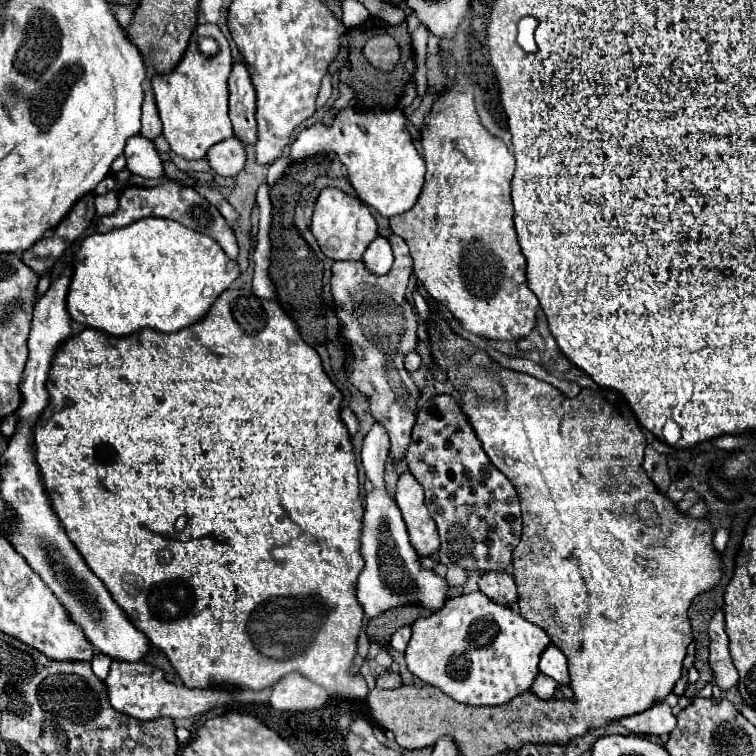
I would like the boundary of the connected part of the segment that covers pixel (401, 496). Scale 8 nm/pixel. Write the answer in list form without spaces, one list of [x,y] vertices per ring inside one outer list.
[[[410,473],[400,475],[396,487],[396,503],[408,527],[410,543],[420,557],[430,557],[438,551],[438,531],[434,519],[424,505],[424,491]]]

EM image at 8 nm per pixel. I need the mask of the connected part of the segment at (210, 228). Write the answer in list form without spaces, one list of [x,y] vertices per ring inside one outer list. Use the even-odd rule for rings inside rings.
[[[164,183],[158,187],[136,187],[136,185],[128,185],[120,191],[118,195],[118,209],[110,215],[102,215],[96,219],[96,231],[98,233],[108,233],[110,229],[116,227],[124,227],[130,225],[142,217],[164,217],[164,219],[172,219],[182,223],[188,229],[194,229],[202,235],[212,237],[230,259],[238,257],[238,241],[234,235],[234,229],[226,223],[226,219],[220,215],[220,211],[208,203],[204,197],[200,197],[192,187],[182,187],[176,183]]]

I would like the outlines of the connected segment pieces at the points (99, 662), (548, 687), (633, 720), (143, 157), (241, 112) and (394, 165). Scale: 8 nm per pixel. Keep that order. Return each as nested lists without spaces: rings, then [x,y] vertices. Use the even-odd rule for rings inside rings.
[[[94,655],[94,657],[92,657],[92,669],[94,669],[94,675],[96,675],[98,679],[104,681],[106,675],[108,675],[110,663],[112,663],[112,659],[106,657],[106,655]]]
[[[542,673],[536,677],[536,681],[534,681],[534,685],[532,685],[532,691],[534,691],[540,699],[552,699],[554,693],[556,693],[556,689],[558,689],[558,683],[556,683],[554,679],[542,675]]]
[[[658,701],[642,713],[618,719],[618,723],[636,735],[666,735],[676,727],[676,717],[666,701]]]
[[[134,135],[132,139],[128,139],[124,155],[126,169],[132,175],[140,175],[144,179],[154,179],[162,175],[162,159],[158,157],[154,143],[144,139],[142,135]]]
[[[244,63],[232,67],[228,79],[230,87],[230,119],[234,125],[234,137],[244,145],[256,143],[256,93]]]
[[[354,107],[342,109],[332,125],[314,123],[304,129],[292,143],[292,159],[304,161],[316,155],[334,153],[346,167],[348,179],[358,197],[384,217],[406,213],[416,201],[424,185],[424,159],[412,145],[406,131],[406,117],[400,109],[370,109],[360,111]]]

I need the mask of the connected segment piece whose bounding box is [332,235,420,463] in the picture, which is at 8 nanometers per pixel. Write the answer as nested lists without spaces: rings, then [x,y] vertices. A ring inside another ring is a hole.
[[[390,235],[388,243],[392,245],[394,265],[382,277],[368,273],[360,261],[336,261],[332,267],[332,295],[340,307],[338,319],[344,325],[340,333],[342,341],[346,341],[356,355],[348,379],[368,397],[374,419],[388,429],[392,441],[390,455],[394,463],[400,463],[410,445],[420,399],[418,387],[404,369],[404,357],[416,349],[418,321],[406,299],[406,287],[414,265],[408,245],[398,235]]]

